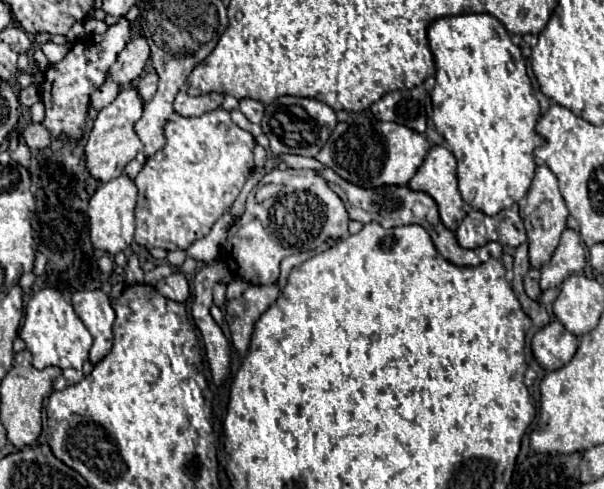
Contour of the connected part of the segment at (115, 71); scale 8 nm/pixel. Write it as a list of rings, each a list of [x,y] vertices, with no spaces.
[[[136,36],[118,54],[116,62],[110,68],[110,76],[120,86],[128,86],[134,78],[140,76],[140,72],[144,70],[144,64],[146,64],[148,58],[150,58],[150,46],[148,46],[146,38],[144,36]]]

